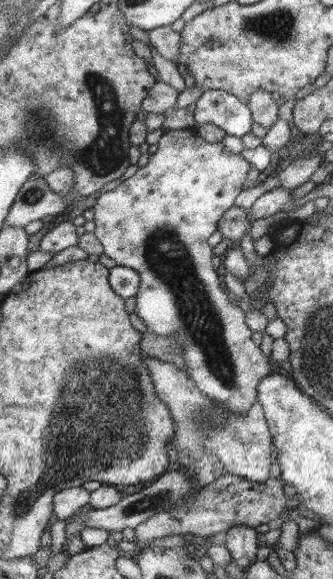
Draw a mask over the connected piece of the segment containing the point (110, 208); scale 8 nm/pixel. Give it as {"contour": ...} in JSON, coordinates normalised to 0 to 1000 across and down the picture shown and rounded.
{"contour":[[[565,223],[495,226],[483,235],[468,264],[450,269],[447,280],[432,288],[417,290],[399,304],[375,309],[342,328],[303,335],[285,356],[273,361],[285,366],[279,383],[288,387],[288,396],[282,406],[309,423],[312,437],[333,449],[345,449],[345,456],[396,463],[420,477],[417,504],[402,511],[408,518],[402,542],[435,560],[441,570],[462,573],[471,580],[514,582],[538,598],[547,598],[553,636],[562,636],[565,648],[592,663],[592,670],[613,680],[616,687],[664,696],[679,706],[703,713],[742,712],[757,698],[778,691],[769,670],[781,667],[784,655],[808,646],[808,618],[796,618],[784,611],[778,598],[760,591],[760,584],[754,584],[760,573],[742,563],[733,535],[706,528],[688,518],[688,511],[676,508],[676,501],[664,497],[664,484],[658,484],[658,477],[652,477],[652,470],[634,456],[640,428],[622,421],[622,415],[652,397],[652,380],[661,380],[676,366],[706,356],[706,344],[736,326],[733,318],[745,311],[742,299],[760,290],[763,287],[742,275],[718,264],[703,266],[688,261],[667,247],[628,247],[610,237],[580,231]]]}

